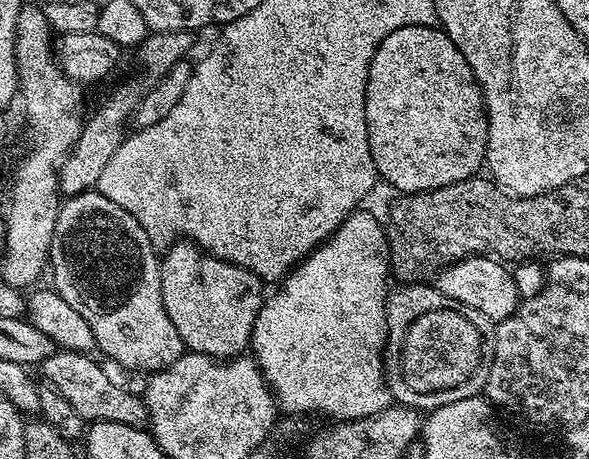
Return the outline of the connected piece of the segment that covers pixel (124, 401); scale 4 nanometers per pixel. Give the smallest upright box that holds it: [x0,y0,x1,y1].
[37,350,147,428]

